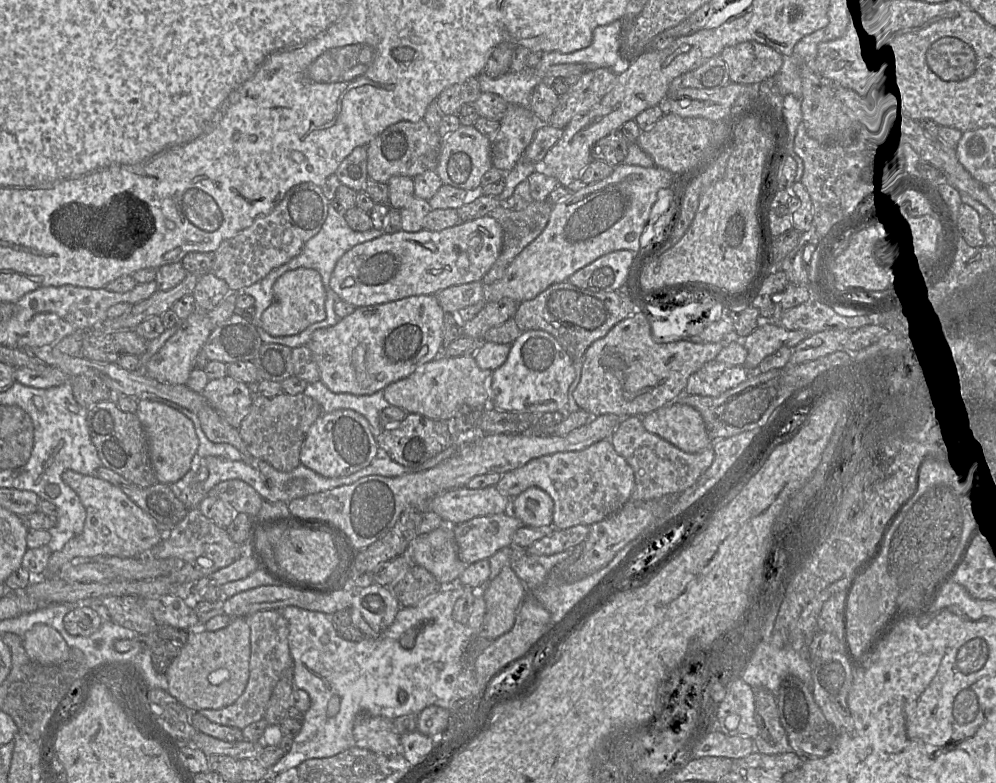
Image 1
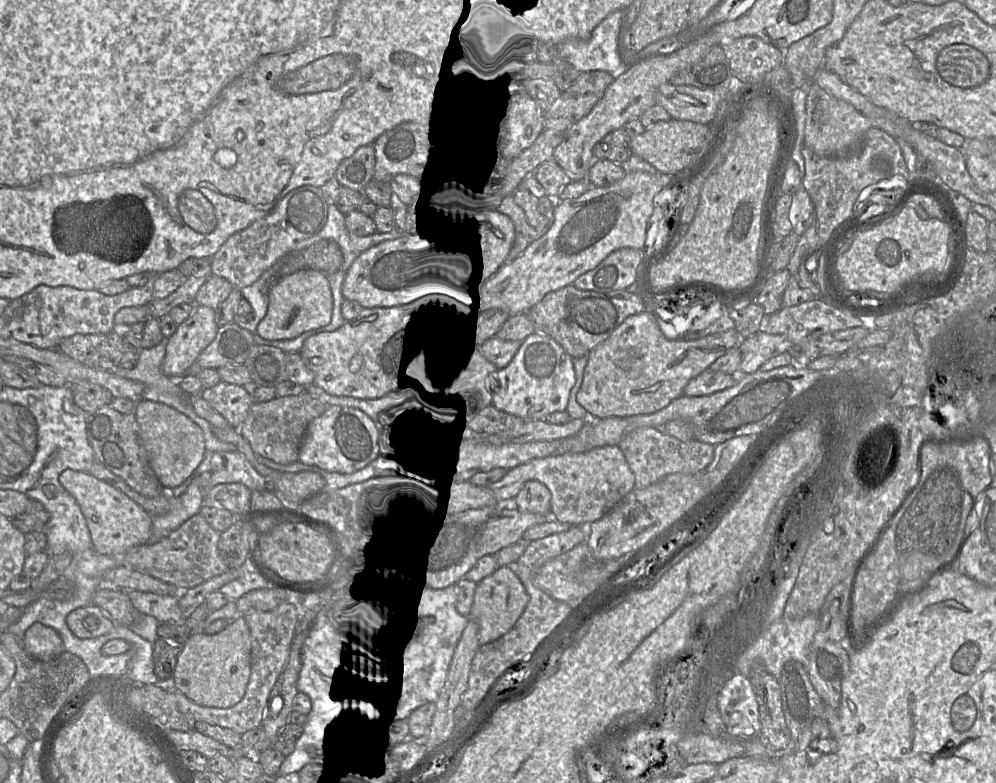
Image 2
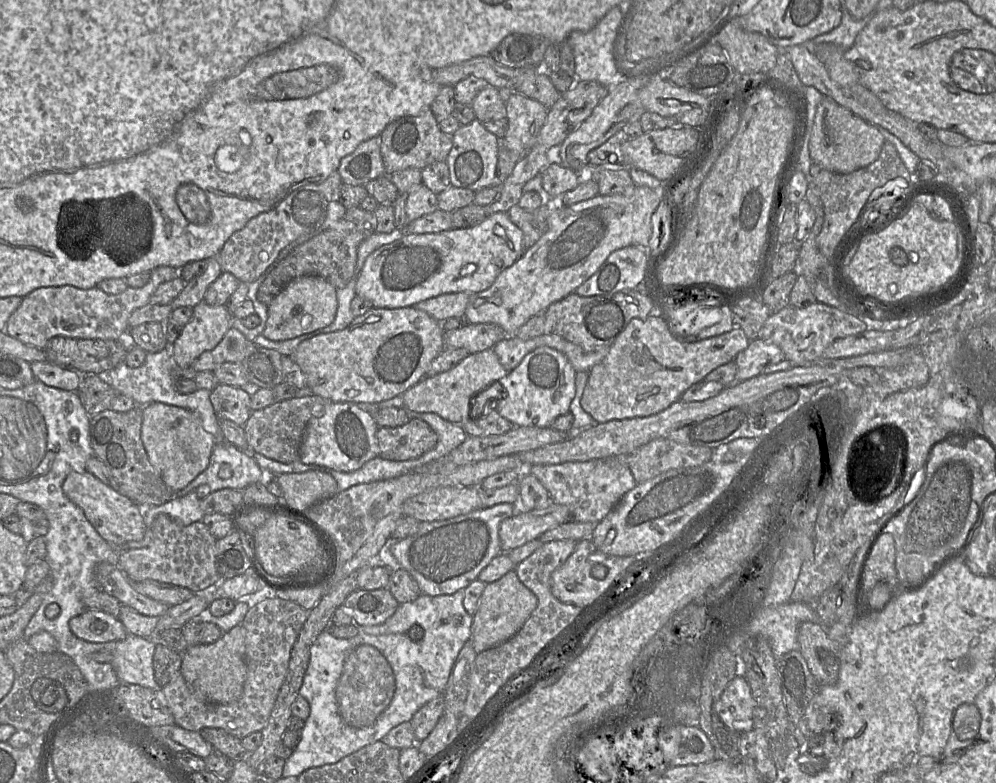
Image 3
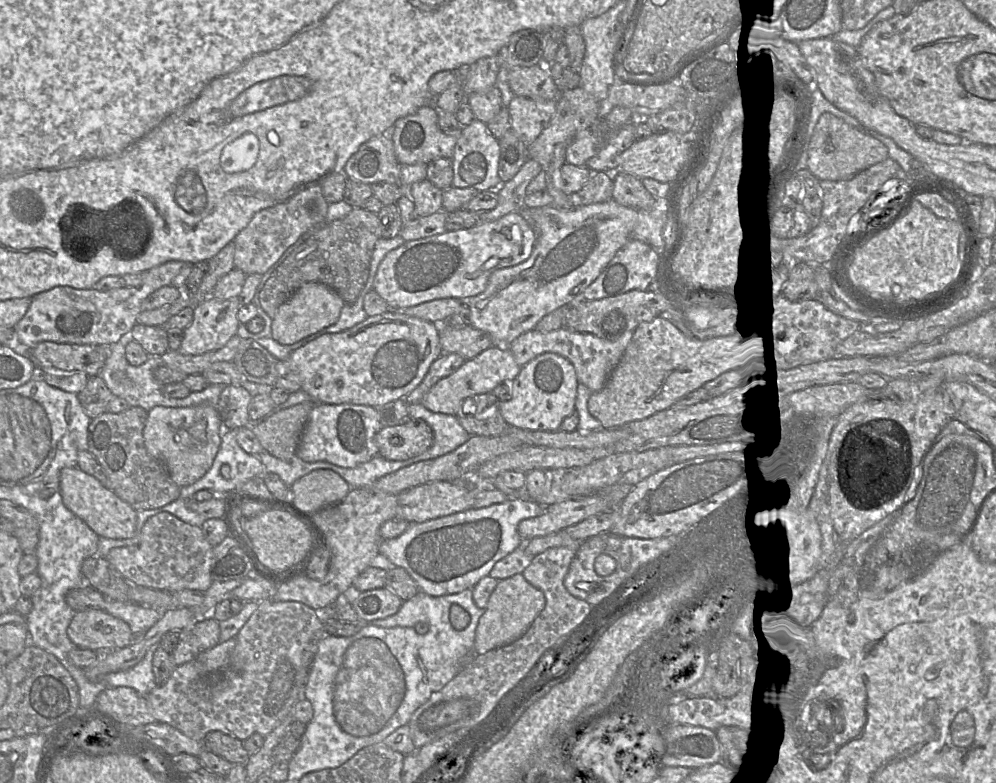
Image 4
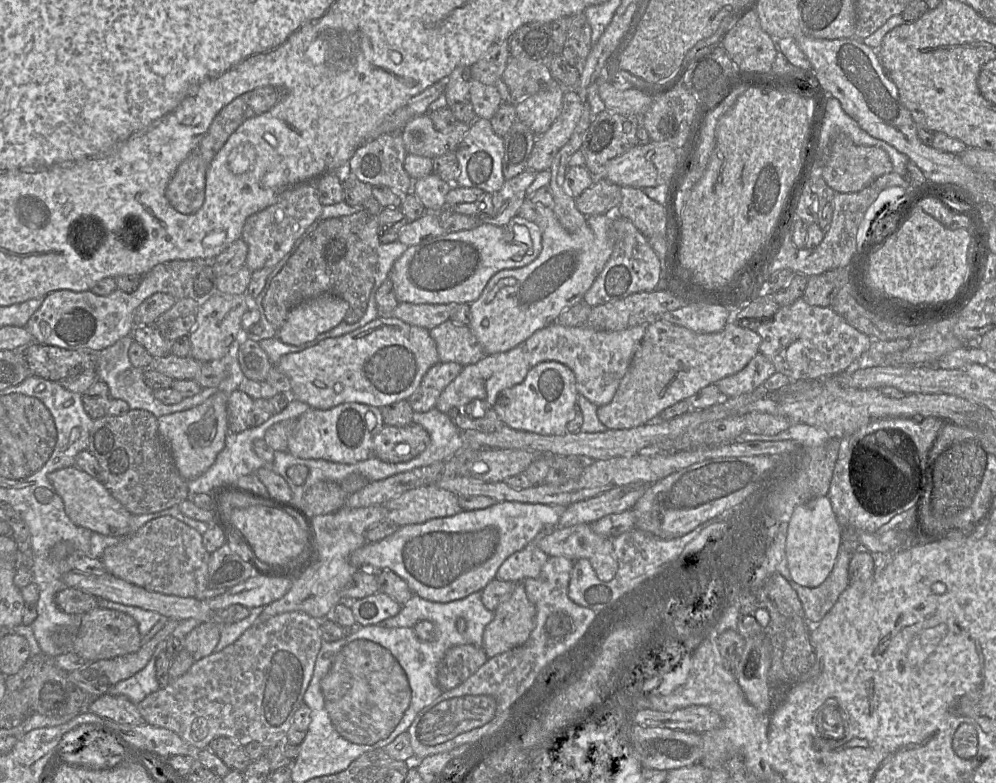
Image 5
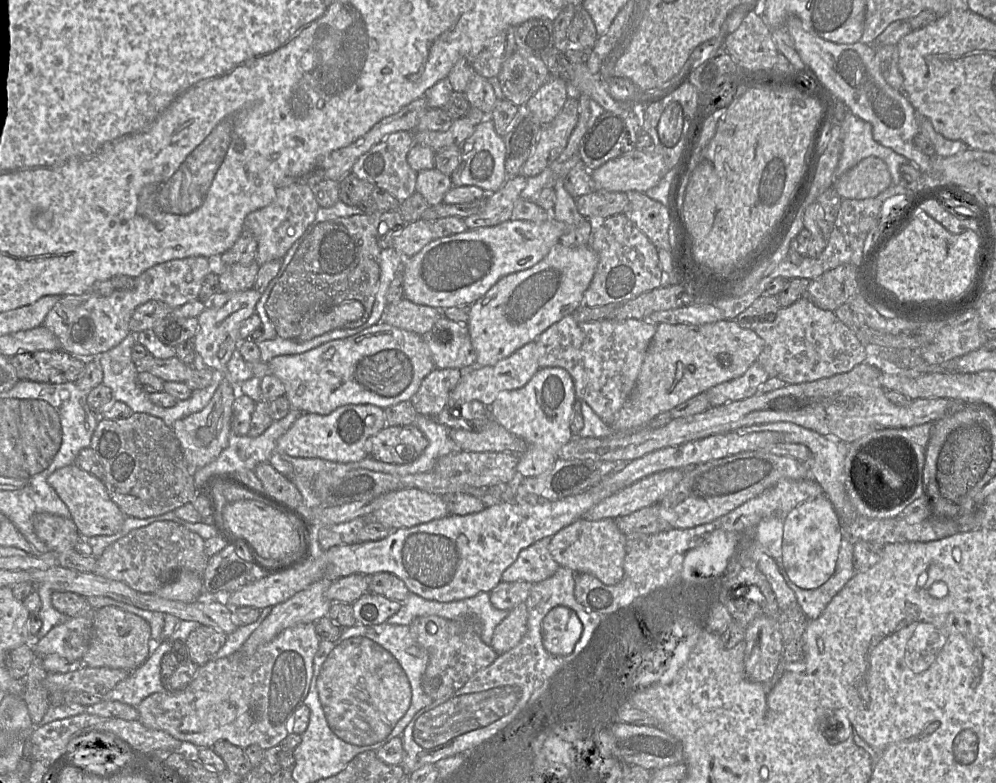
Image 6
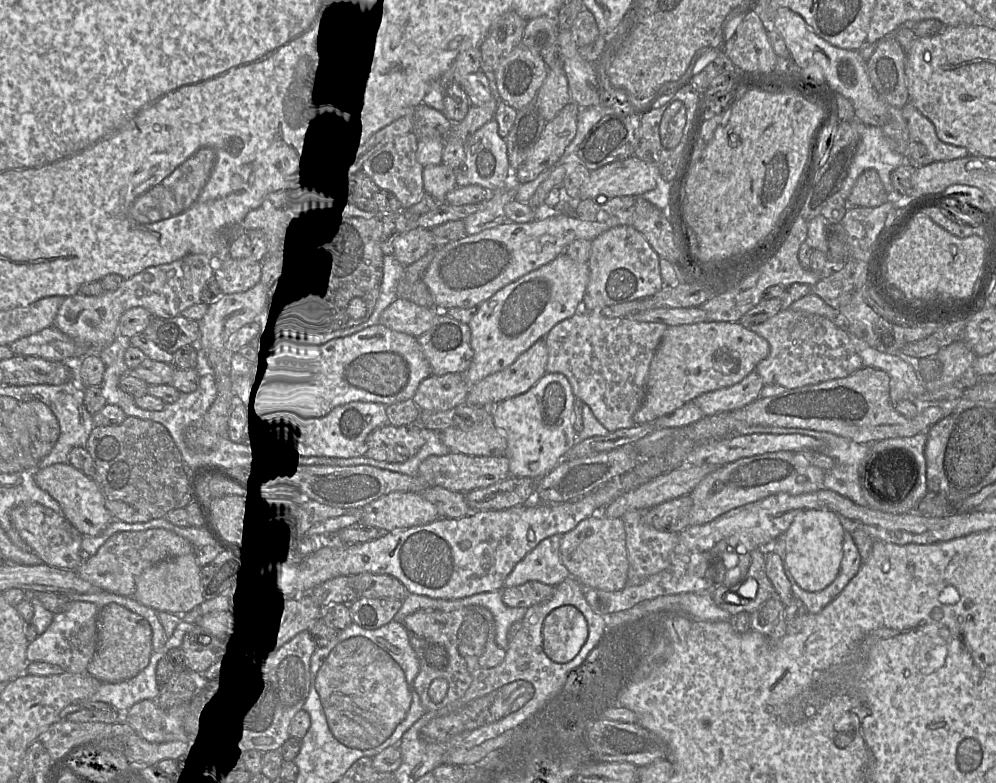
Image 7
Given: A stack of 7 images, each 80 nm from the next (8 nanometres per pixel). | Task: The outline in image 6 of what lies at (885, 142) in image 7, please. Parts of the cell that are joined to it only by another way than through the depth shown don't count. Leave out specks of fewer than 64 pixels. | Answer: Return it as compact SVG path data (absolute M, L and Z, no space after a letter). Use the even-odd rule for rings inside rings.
M847 108L843 120L840 122L840 127L842 129L842 153L835 167L835 182L861 160L873 156L886 163L891 175L891 185L900 185L899 168L908 160L878 143L873 138L870 123L859 119Z

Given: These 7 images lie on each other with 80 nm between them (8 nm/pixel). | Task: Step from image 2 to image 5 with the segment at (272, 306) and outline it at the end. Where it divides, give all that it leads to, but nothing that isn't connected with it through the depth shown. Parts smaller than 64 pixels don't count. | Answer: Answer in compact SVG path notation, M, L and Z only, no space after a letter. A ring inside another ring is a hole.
M331 294L306 300L290 310L276 337L287 345L302 345L336 327L348 309L346 301Z

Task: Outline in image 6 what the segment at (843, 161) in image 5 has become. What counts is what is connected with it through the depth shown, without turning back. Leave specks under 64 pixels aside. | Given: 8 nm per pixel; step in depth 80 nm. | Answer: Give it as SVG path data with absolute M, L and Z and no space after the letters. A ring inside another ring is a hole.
M870 156L842 174L832 187L843 199L863 200L878 196L890 185L886 163Z

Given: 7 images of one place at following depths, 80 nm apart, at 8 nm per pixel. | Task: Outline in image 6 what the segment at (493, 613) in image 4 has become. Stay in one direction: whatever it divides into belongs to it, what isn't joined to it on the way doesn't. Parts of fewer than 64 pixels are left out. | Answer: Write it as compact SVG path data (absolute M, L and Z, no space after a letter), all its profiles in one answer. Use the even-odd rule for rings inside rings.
M526 602L509 611L508 615L494 629L491 647L498 655L517 646L528 628Z

